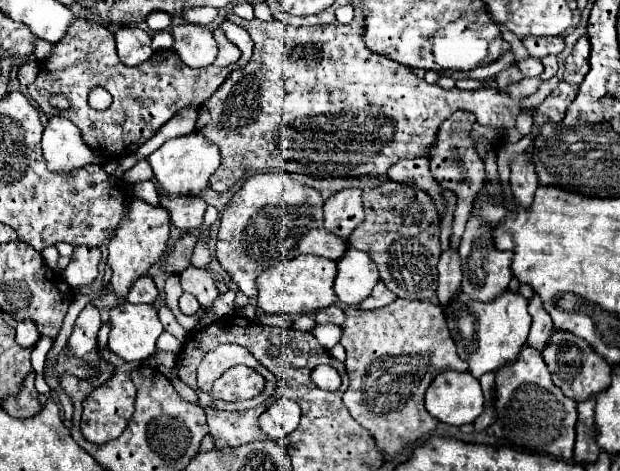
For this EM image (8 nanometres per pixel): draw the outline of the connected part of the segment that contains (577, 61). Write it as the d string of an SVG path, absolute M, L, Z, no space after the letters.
M584 35L582 39L578 39L578 43L574 45L572 53L566 57L564 63L564 81L570 83L572 87L578 87L584 79L584 75L588 73L588 57L590 57L590 41Z

